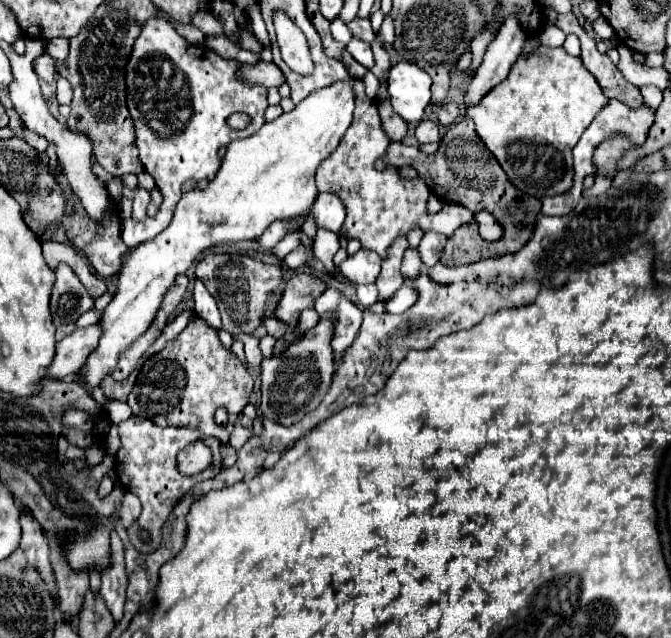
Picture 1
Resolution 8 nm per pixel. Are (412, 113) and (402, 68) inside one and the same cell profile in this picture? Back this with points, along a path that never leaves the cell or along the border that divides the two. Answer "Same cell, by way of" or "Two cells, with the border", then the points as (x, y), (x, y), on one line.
Same cell, by way of (412, 112)

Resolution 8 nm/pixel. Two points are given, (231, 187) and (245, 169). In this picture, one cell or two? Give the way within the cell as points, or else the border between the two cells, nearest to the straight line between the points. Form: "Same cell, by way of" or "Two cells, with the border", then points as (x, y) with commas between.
Same cell, by way of (240, 178)

